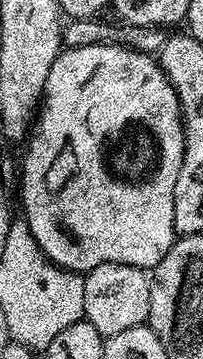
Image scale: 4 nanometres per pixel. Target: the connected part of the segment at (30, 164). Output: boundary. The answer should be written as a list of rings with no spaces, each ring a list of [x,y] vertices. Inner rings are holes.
[[[119,45],[64,49],[57,56],[57,60],[53,60],[53,68],[49,68],[49,80],[45,80],[37,117],[30,127],[26,142],[27,155],[23,158],[23,210],[21,214],[27,219],[37,244],[45,252],[48,260],[56,262],[65,270],[76,272],[86,272],[110,262],[153,268],[163,259],[165,252],[169,252],[169,248],[175,243],[177,237],[173,220],[173,188],[177,188],[177,175],[181,172],[181,164],[185,156],[185,132],[177,92],[152,55]]]

